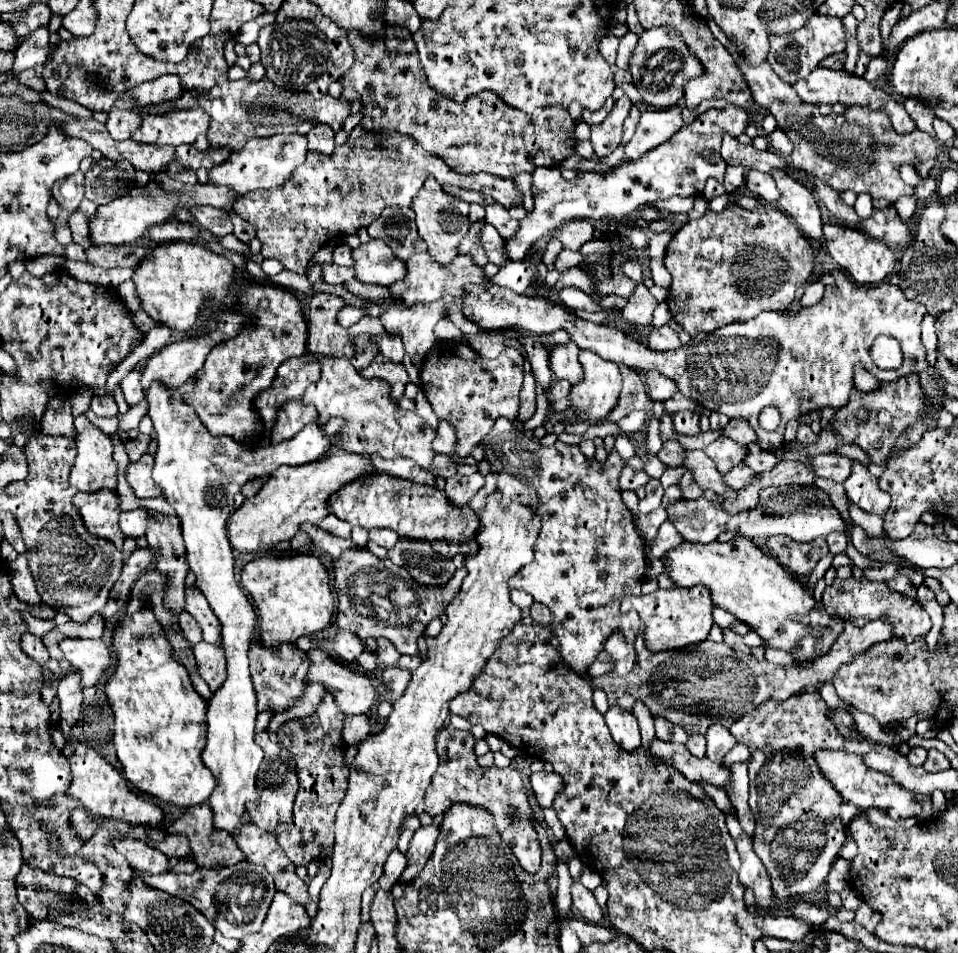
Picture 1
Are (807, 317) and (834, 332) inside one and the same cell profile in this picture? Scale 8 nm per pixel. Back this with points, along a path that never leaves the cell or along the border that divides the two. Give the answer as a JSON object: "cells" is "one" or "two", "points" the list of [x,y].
{"cells":"one","points":[[824,319]]}

